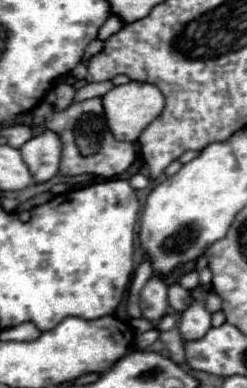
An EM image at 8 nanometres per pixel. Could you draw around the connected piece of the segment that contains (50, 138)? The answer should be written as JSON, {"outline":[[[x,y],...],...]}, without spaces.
{"outline":[[[50,131],[36,135],[24,143],[20,153],[30,169],[34,183],[46,183],[58,173],[60,149],[62,145],[58,145],[58,135]]]}

